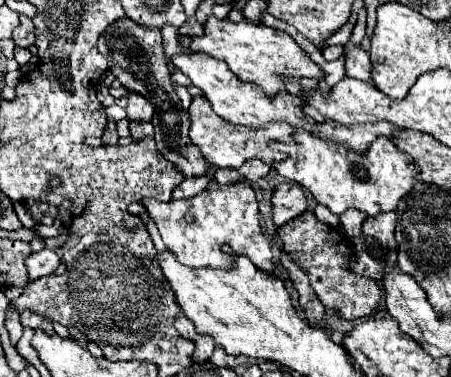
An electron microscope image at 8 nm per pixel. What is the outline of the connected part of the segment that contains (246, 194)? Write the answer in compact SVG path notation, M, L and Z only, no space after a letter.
M244 177L234 185L226 185L222 189L206 189L190 199L170 199L164 203L158 199L142 197L140 203L156 223L166 247L176 253L182 265L228 269L232 267L234 259L220 253L220 245L228 243L236 255L246 255L258 269L268 273L274 269L270 243L260 229L256 193Z

